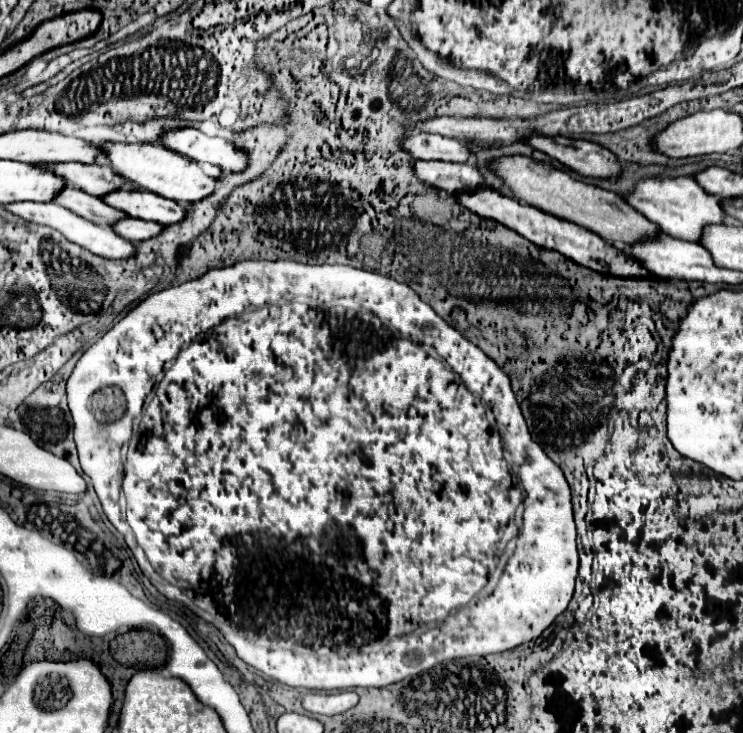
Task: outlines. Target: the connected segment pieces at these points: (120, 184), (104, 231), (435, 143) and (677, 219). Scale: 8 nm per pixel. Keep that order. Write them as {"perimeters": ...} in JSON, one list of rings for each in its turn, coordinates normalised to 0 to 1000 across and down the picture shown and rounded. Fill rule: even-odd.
{"perimeters":[[[[70,224],[62,229],[81,235],[97,256],[113,259],[113,262],[132,267],[132,270],[170,256],[170,246],[162,237],[156,237],[145,224],[124,224],[124,226],[116,226],[116,224]]],[[[32,276],[32,278],[11,278],[5,284],[11,289],[16,289],[16,292],[22,292],[22,295],[30,295],[38,303],[59,306],[59,308],[67,308],[67,311],[83,317],[94,330],[100,330],[100,333],[121,341],[129,349],[137,349],[137,352],[145,352],[145,355],[170,355],[170,352],[183,349],[183,336],[175,327],[159,322],[148,311],[135,311],[135,308],[129,308],[129,306],[124,306],[124,303],[102,295],[100,289],[92,289],[89,284],[83,284],[78,278],[38,278],[38,276]]],[[[560,183],[546,188],[541,196],[563,218],[595,218],[616,224],[638,221],[638,207],[630,199],[592,183]]],[[[875,243],[861,248],[843,273],[853,284],[861,284],[872,300],[883,300],[883,306],[888,306],[899,322],[915,327],[942,330],[950,308],[977,303],[977,289],[972,286],[969,273],[953,265],[934,243]]]]}

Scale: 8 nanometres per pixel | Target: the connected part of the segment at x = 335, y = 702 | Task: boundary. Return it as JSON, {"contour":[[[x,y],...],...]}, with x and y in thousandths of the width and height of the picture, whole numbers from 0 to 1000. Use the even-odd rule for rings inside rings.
{"contour":[[[417,944],[409,950],[406,963],[420,971],[420,974],[439,974],[439,977],[452,977],[474,963],[482,960],[482,947],[479,944],[444,944],[444,947],[428,947]]]}

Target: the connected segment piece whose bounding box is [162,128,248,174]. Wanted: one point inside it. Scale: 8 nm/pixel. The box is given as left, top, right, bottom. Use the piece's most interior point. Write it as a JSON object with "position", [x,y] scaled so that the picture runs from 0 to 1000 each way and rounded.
{"position":[256,194]}

